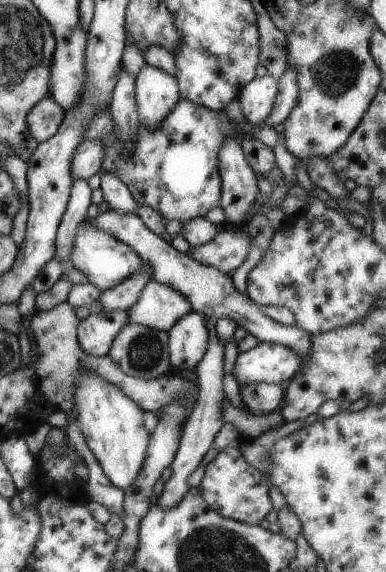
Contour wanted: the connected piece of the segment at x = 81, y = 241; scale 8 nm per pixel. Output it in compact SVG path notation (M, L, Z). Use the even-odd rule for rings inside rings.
M85 219L76 225L68 259L80 273L86 275L88 282L101 292L112 289L115 285L120 285L124 279L128 279L132 273L136 273L138 267L142 265L142 260L128 245L120 243L118 239L114 239L106 231L94 229Z

